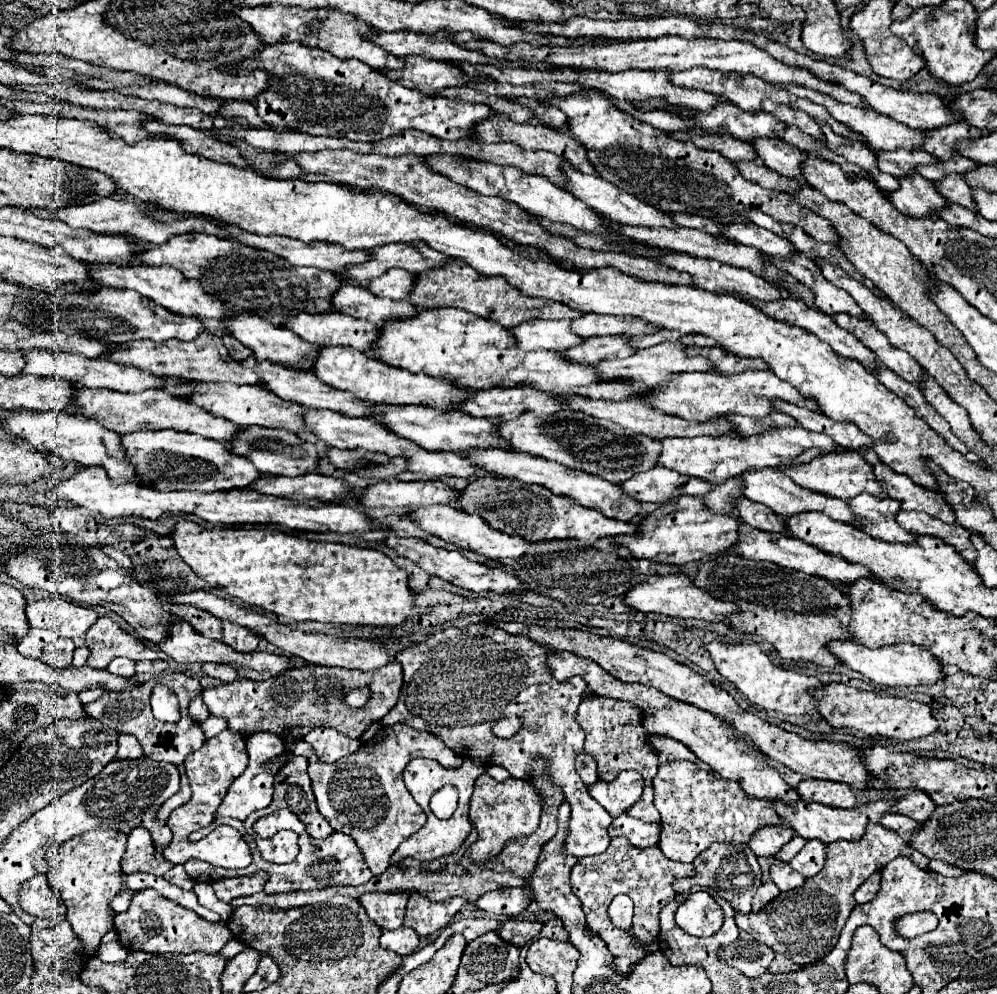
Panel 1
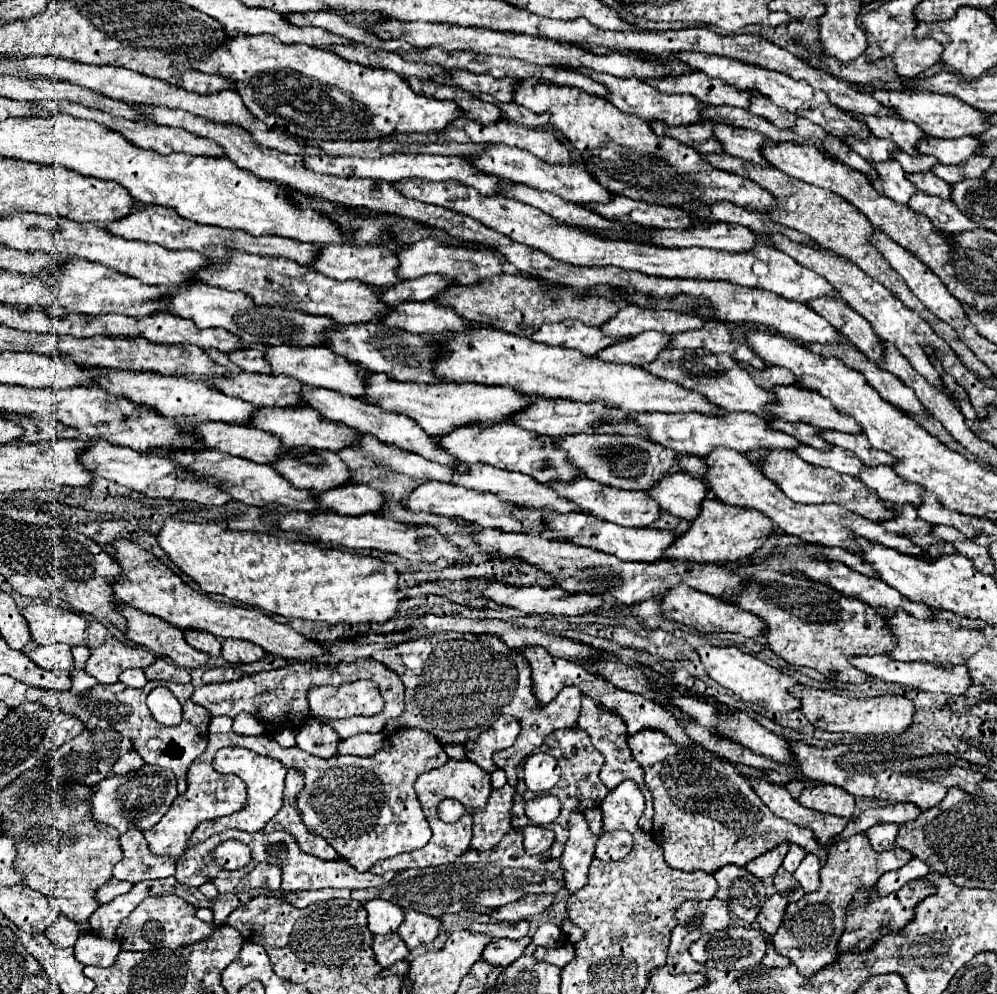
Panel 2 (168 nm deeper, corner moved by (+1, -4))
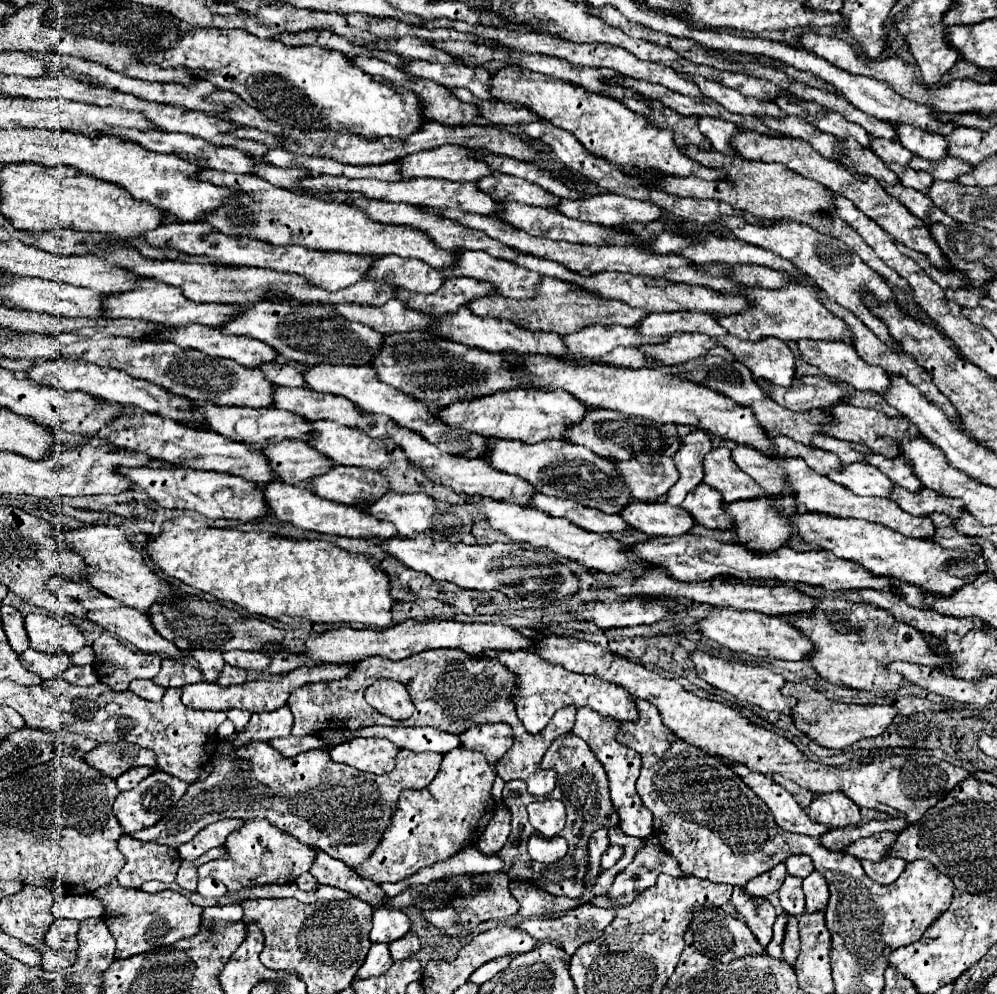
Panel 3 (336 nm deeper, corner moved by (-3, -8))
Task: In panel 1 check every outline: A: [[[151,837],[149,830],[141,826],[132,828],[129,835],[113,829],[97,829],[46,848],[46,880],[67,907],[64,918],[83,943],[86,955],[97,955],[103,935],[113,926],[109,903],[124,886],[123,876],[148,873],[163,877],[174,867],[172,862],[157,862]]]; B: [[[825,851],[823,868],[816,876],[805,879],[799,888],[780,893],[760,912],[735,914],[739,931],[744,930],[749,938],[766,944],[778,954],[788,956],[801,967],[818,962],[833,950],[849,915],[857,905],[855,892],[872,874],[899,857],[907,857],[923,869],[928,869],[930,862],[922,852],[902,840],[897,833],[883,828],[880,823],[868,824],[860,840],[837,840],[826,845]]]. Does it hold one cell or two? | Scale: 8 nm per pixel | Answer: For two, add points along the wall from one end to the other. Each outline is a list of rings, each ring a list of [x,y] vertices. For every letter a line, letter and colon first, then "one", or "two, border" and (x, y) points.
A: two, border (127, 834), (125, 849), (119, 863), (123, 875)
B: one

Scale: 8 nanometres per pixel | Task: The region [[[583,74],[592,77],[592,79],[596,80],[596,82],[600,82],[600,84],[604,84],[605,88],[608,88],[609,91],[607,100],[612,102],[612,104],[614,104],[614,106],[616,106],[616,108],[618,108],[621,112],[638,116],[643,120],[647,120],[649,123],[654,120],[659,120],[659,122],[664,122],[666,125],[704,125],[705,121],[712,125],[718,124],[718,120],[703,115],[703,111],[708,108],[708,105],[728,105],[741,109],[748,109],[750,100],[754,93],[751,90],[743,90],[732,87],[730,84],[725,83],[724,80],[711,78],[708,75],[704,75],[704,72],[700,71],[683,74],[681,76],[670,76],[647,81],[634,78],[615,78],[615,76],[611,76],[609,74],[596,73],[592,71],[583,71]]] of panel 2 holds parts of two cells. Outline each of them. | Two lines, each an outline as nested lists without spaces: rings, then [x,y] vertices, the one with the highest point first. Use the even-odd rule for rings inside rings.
[[[583,71],[583,74],[592,77],[596,82],[604,84],[608,88],[609,95],[607,100],[612,102],[621,112],[638,116],[651,123],[654,120],[664,122],[666,125],[689,125],[702,124],[705,121],[709,124],[718,124],[718,120],[703,115],[703,111],[709,104],[701,103],[700,99],[691,95],[663,94],[651,86],[650,80],[638,80],[634,78],[615,78],[605,73],[596,73],[592,71]]]
[[[692,72],[681,76],[651,79],[651,86],[663,94],[691,95],[701,103],[711,106],[728,105],[748,109],[753,95],[751,90],[732,87],[724,80],[711,78],[704,72]]]

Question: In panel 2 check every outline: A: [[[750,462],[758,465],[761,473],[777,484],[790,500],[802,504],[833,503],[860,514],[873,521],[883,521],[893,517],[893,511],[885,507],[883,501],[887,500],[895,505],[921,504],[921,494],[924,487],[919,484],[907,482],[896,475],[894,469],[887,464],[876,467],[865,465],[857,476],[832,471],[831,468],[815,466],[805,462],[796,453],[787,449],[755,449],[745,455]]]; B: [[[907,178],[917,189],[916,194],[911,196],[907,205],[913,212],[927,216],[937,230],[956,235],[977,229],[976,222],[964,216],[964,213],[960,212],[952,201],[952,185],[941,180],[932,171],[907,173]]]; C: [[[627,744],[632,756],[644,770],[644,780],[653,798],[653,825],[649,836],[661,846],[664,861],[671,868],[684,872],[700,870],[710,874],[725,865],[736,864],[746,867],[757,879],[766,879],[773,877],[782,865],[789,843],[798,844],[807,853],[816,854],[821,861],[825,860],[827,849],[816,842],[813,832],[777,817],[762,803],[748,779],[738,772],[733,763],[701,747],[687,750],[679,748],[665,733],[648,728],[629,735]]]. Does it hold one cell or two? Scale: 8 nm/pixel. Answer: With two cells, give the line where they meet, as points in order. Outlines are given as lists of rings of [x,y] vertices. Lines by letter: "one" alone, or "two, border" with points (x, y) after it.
A: two, border (854, 477), (869, 487), (882, 501)
B: two, border (917, 190), (920, 189), (929, 195), (950, 199)
C: two, border (788, 843), (779, 843), (774, 848), (753, 858), (746, 866)

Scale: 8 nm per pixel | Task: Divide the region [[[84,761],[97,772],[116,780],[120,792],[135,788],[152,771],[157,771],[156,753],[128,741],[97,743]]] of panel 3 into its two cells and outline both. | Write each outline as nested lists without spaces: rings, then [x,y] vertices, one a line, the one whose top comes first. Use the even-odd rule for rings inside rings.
[[[128,741],[97,743],[96,748],[85,753],[84,761],[112,779],[136,767],[144,766],[157,771],[156,753]]]
[[[136,767],[124,772],[124,775],[115,778],[116,785],[120,792],[127,792],[127,790],[132,790],[135,788],[144,778],[150,775],[153,769],[147,767]]]

